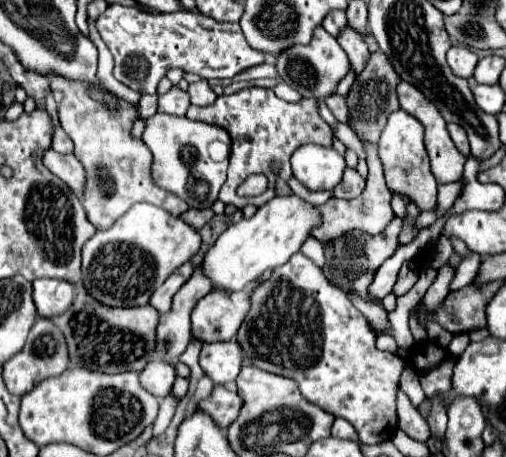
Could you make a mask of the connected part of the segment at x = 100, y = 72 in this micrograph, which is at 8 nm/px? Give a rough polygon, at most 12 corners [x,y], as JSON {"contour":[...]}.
{"contour":[[89,22],[89,38],[99,52],[97,76],[113,94],[139,107],[141,93],[115,80],[113,57]]}

